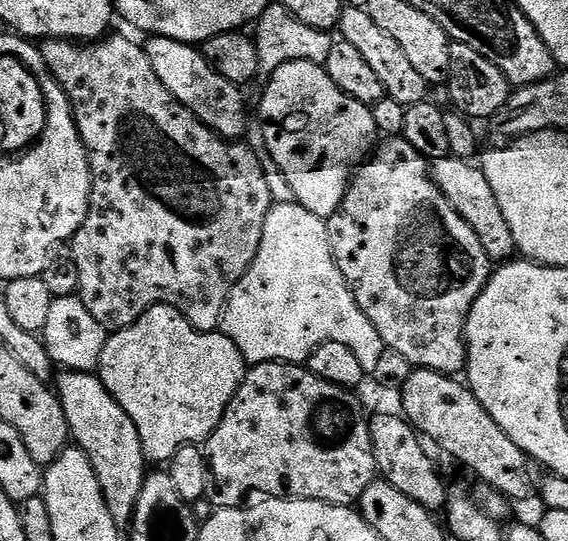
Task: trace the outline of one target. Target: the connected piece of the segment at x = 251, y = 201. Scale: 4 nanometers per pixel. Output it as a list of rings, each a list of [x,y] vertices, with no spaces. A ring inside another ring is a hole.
[[[112,34],[92,42],[51,38],[40,43],[41,55],[49,69],[49,75],[60,84],[69,98],[77,131],[89,154],[89,171],[93,177],[89,215],[87,220],[83,220],[79,232],[75,232],[71,239],[71,257],[75,260],[75,268],[79,268],[77,294],[87,312],[91,312],[91,316],[95,316],[95,320],[99,320],[99,324],[103,324],[109,332],[135,324],[135,320],[139,320],[139,316],[143,316],[143,312],[153,306],[174,306],[195,329],[205,334],[214,333],[221,325],[221,316],[225,313],[229,293],[249,271],[249,266],[259,252],[259,240],[263,240],[263,224],[267,220],[267,212],[275,204],[271,188],[267,188],[267,176],[263,176],[263,164],[259,164],[255,152],[244,141],[219,137],[214,130],[202,124],[186,106],[179,104],[179,100],[175,100],[175,96],[171,96],[167,88],[163,88],[163,80],[155,76],[155,68],[151,68],[151,60],[147,60],[147,52],[140,41],[132,42],[121,34]]]

